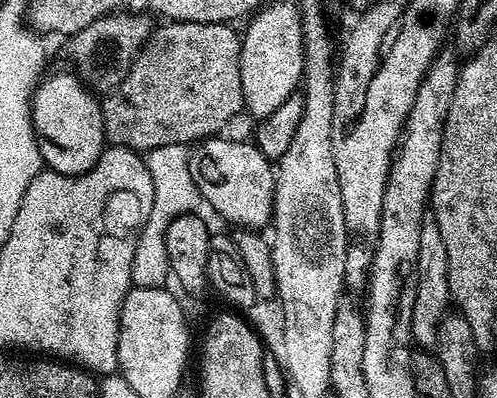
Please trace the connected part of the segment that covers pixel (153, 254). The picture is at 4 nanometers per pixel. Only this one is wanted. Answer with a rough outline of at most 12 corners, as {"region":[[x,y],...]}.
{"region":[[178,144],[147,151],[154,208],[138,236],[133,286],[170,278],[166,228],[202,199]]}

